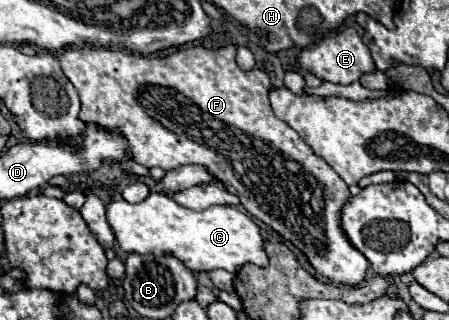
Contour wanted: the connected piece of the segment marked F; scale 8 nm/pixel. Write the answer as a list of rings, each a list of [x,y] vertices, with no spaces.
[[[225,44],[219,48],[207,48],[207,46],[183,46],[177,48],[173,54],[169,56],[141,56],[141,54],[133,54],[133,52],[125,52],[125,50],[111,50],[111,48],[67,48],[61,56],[61,70],[63,74],[71,80],[71,84],[75,86],[75,90],[79,92],[81,98],[81,112],[79,118],[83,122],[93,122],[93,124],[101,124],[101,128],[109,128],[109,132],[121,132],[121,136],[125,136],[127,144],[129,144],[129,154],[135,162],[143,164],[145,168],[153,168],[159,166],[163,170],[173,170],[185,164],[201,164],[203,168],[207,168],[207,172],[213,172],[213,176],[233,194],[237,194],[241,198],[241,204],[245,206],[245,210],[259,218],[261,222],[269,224],[273,230],[277,230],[285,240],[293,242],[311,262],[311,266],[321,274],[327,276],[331,282],[343,282],[343,284],[359,284],[365,278],[367,266],[369,262],[365,260],[365,256],[361,252],[357,252],[357,248],[353,248],[353,244],[349,244],[349,240],[345,240],[345,232],[341,232],[341,208],[345,208],[345,204],[349,204],[349,200],[353,198],[349,192],[349,186],[341,180],[341,176],[337,176],[337,172],[333,172],[333,168],[329,168],[329,164],[325,164],[325,160],[321,160],[321,156],[317,156],[303,140],[297,132],[293,132],[293,128],[289,128],[289,124],[285,124],[283,120],[277,120],[277,116],[273,116],[271,104],[269,104],[269,90],[271,90],[271,78],[267,76],[265,70],[261,70],[259,66],[253,66],[249,72],[241,70],[235,62],[235,44]]]

